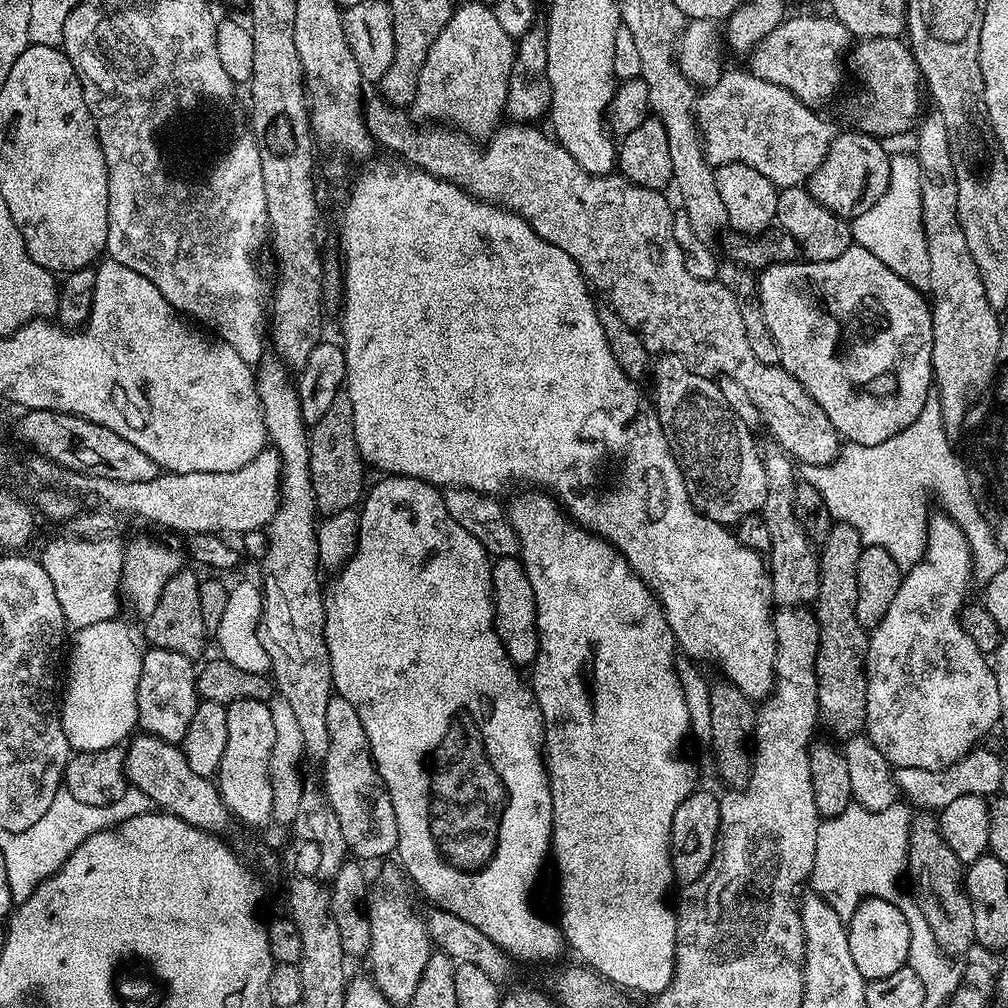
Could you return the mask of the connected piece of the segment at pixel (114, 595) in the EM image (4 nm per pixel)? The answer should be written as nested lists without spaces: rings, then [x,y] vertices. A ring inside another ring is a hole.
[[[111,535],[96,539],[69,538],[70,540],[52,540],[38,553],[40,565],[50,574],[54,582],[54,594],[58,594],[58,606],[73,629],[79,630],[94,622],[111,620],[122,605],[122,562],[125,545],[119,544]]]

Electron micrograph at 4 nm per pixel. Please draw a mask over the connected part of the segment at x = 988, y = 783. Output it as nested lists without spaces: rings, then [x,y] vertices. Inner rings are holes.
[[[977,746],[963,756],[958,762],[954,762],[945,768],[934,770],[922,770],[921,768],[896,768],[894,779],[899,795],[909,805],[920,810],[939,810],[950,806],[950,802],[962,798],[962,794],[974,794],[992,798],[1000,792],[1000,773],[1002,765],[1000,760],[985,746]]]

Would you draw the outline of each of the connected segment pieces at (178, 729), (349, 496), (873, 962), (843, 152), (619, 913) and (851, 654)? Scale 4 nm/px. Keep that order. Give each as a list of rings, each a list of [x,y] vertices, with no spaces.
[[[149,647],[141,655],[136,719],[147,735],[157,736],[177,746],[183,745],[186,729],[190,727],[190,718],[194,718],[198,703],[197,671],[193,657],[177,654],[175,650]]]
[[[347,394],[334,398],[326,415],[311,425],[308,432],[308,465],[316,507],[324,516],[333,516],[338,510],[354,508],[361,503],[366,492],[366,465],[354,438],[354,406],[350,406]]]
[[[877,896],[861,900],[854,914],[847,917],[846,927],[850,942],[850,958],[858,966],[865,982],[874,978],[887,978],[894,970],[905,967],[910,954],[910,926],[896,904]]]
[[[851,130],[833,135],[832,145],[822,158],[822,166],[814,170],[814,174],[806,182],[808,193],[826,210],[851,218],[858,214],[866,214],[882,194],[890,186],[890,152],[883,148],[877,137],[866,132]]]
[[[524,490],[521,496],[507,505],[506,511],[520,543],[519,561],[530,578],[536,603],[536,629],[540,649],[536,663],[531,665],[530,687],[544,719],[544,762],[548,770],[548,785],[552,799],[552,846],[551,863],[556,863],[556,876],[560,879],[560,920],[558,927],[569,949],[577,952],[579,959],[599,976],[619,984],[625,990],[655,994],[672,981],[676,965],[676,917],[670,904],[664,901],[668,887],[673,887],[672,860],[668,857],[670,846],[670,822],[674,822],[674,810],[697,787],[696,772],[684,757],[684,739],[689,739],[692,723],[686,706],[684,688],[680,684],[680,672],[676,668],[678,649],[676,639],[664,617],[664,611],[656,593],[632,571],[628,559],[613,544],[580,527],[549,493],[543,490]]]
[[[833,523],[830,534],[818,548],[820,558],[820,581],[818,598],[814,605],[816,621],[820,627],[820,645],[816,659],[816,681],[818,682],[818,702],[822,724],[836,736],[851,738],[864,728],[866,718],[866,686],[868,679],[864,669],[868,666],[869,633],[858,622],[858,558],[862,543],[858,530],[853,526]]]

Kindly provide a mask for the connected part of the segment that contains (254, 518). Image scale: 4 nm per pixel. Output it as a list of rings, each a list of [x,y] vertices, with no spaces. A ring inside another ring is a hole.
[[[265,446],[255,460],[251,460],[246,466],[229,472],[164,472],[152,480],[139,480],[138,482],[111,480],[101,476],[83,474],[72,474],[67,478],[69,479],[67,487],[73,493],[93,492],[104,503],[101,505],[107,506],[113,513],[129,512],[132,516],[141,516],[142,519],[149,520],[152,524],[161,524],[162,527],[169,528],[172,532],[184,532],[183,534],[227,534],[226,532],[243,534],[248,531],[267,529],[268,523],[272,521],[278,510],[281,497],[280,456],[271,446]]]

